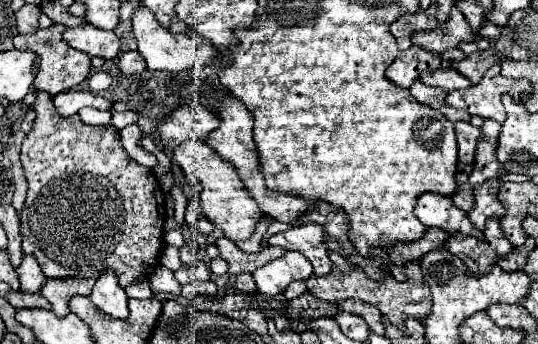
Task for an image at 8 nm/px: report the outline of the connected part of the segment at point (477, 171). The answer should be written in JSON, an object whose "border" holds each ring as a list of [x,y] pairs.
{"border":[[[486,119],[482,127],[482,136],[477,144],[474,167],[468,177],[470,185],[478,185],[486,179],[494,179],[504,173],[504,169],[496,163],[496,135],[498,133],[500,133],[500,125],[492,119]]]}

